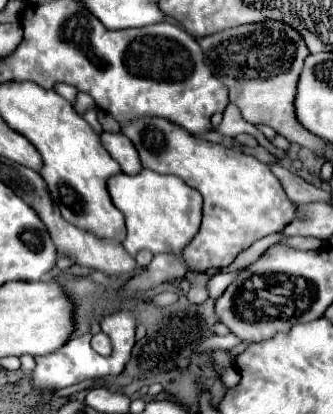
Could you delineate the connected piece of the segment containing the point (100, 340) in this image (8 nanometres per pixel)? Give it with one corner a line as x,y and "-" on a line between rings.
101,332
93,336
91,346
93,346
93,350
99,352
101,356
109,356
109,354
111,354
111,342
109,342
109,338
107,338
105,334
101,334

